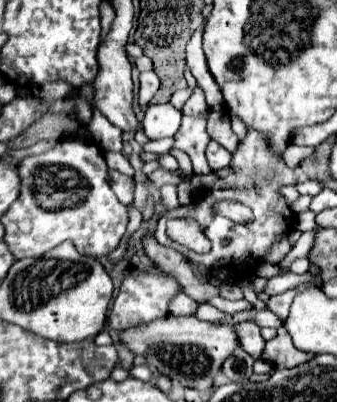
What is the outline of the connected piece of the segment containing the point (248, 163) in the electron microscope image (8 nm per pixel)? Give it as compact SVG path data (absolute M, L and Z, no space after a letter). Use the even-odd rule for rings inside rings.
M249 129L247 133L247 139L243 143L239 143L237 151L233 153L233 161L231 161L235 173L225 177L225 179L217 179L209 189L205 189L191 205L187 207L179 207L175 211L169 211L161 217L157 229L155 229L155 237L161 245L165 247L173 247L177 249L181 255L185 255L187 259L195 261L195 263L201 263L209 269L221 269L221 265L225 267L231 267L231 269L243 269L243 271L253 271L259 257L265 255L273 241L287 233L291 229L291 221L293 221L293 213L289 211L285 199L279 195L279 187L283 185L295 185L295 175L293 175L293 169L289 169L283 161L281 161L281 155L273 155L267 147L267 143L263 141L263 137L255 131ZM223 199L231 199L231 201L243 201L243 205L247 205L253 215L255 215L255 221L251 223L235 223L223 215L217 215L213 205L217 201L223 201ZM171 219L193 219L199 223L201 231L207 235L207 239L211 241L211 251L209 253L195 253L195 251L189 251L187 247L171 241L165 233L165 223L171 221ZM223 239L229 239L231 243L229 245L221 245Z

